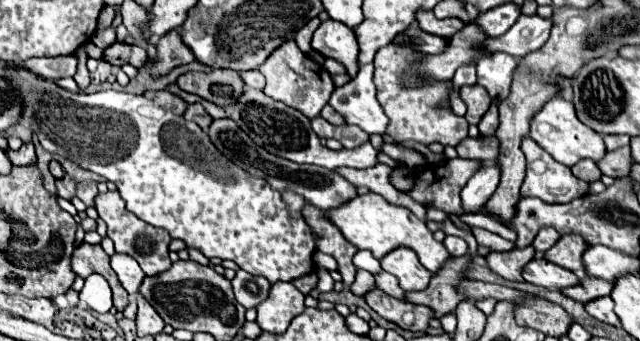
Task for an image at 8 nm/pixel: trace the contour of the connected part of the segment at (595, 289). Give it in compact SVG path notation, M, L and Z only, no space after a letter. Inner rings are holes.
M580 273L580 283L574 287L566 287L560 289L562 295L578 301L578 303L590 303L592 299L600 299L612 293L614 281L604 281L604 279L592 279L592 275L584 275Z

